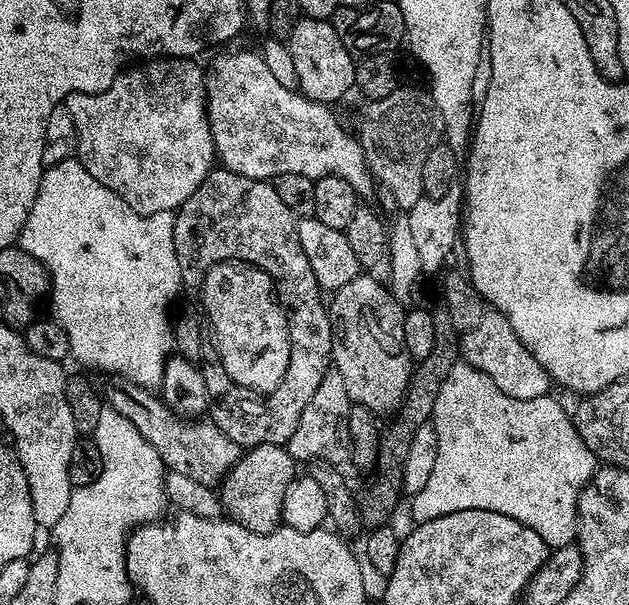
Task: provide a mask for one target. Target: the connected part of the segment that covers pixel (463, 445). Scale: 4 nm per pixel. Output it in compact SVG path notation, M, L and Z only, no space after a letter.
M458 359L452 366L452 370L448 370L448 378L444 378L444 382L440 386L440 394L436 394L436 406L432 417L438 441L436 462L433 463L432 474L429 475L424 488L412 496L415 516L413 519L418 522L431 520L440 518L444 514L456 514L456 510L492 510L496 514L508 514L508 518L516 518L516 522L536 531L536 534L540 534L547 547L551 549L563 548L563 546L573 543L578 530L578 499L583 486L594 477L596 457L592 454L592 450L588 450L588 446L584 446L584 438L580 438L571 413L565 412L561 402L553 400L552 397L553 395L547 394L540 398L512 398L508 394L504 394L504 390L500 390L500 386L496 386L496 382L492 382L492 378L488 378L488 374L476 370L476 366L467 364L465 360Z

